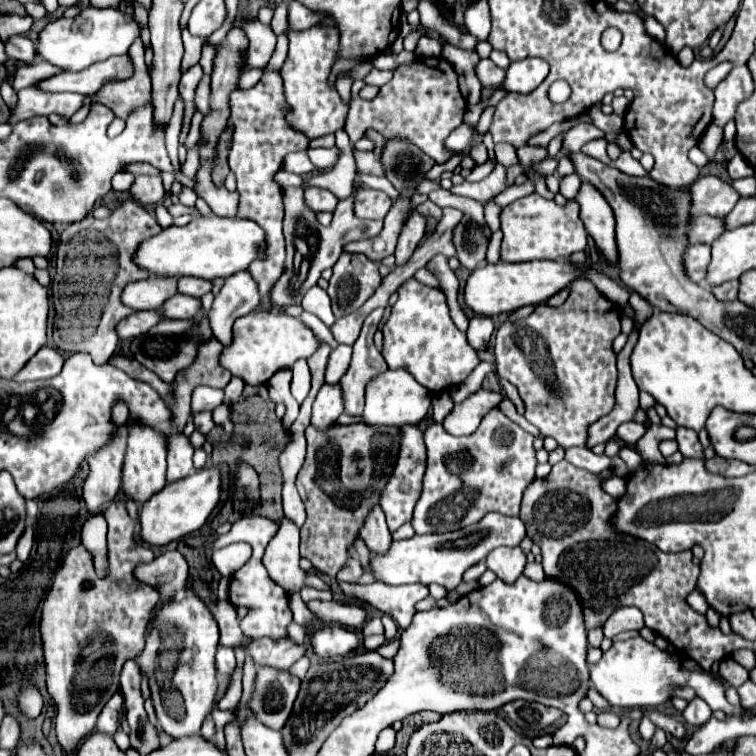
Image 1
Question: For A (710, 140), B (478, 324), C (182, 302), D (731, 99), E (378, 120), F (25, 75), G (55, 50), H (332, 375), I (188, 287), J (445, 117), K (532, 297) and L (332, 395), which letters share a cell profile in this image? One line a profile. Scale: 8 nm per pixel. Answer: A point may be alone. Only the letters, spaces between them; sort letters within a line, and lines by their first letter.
A
B
C
D
E J
F
G
H
I
K
L

